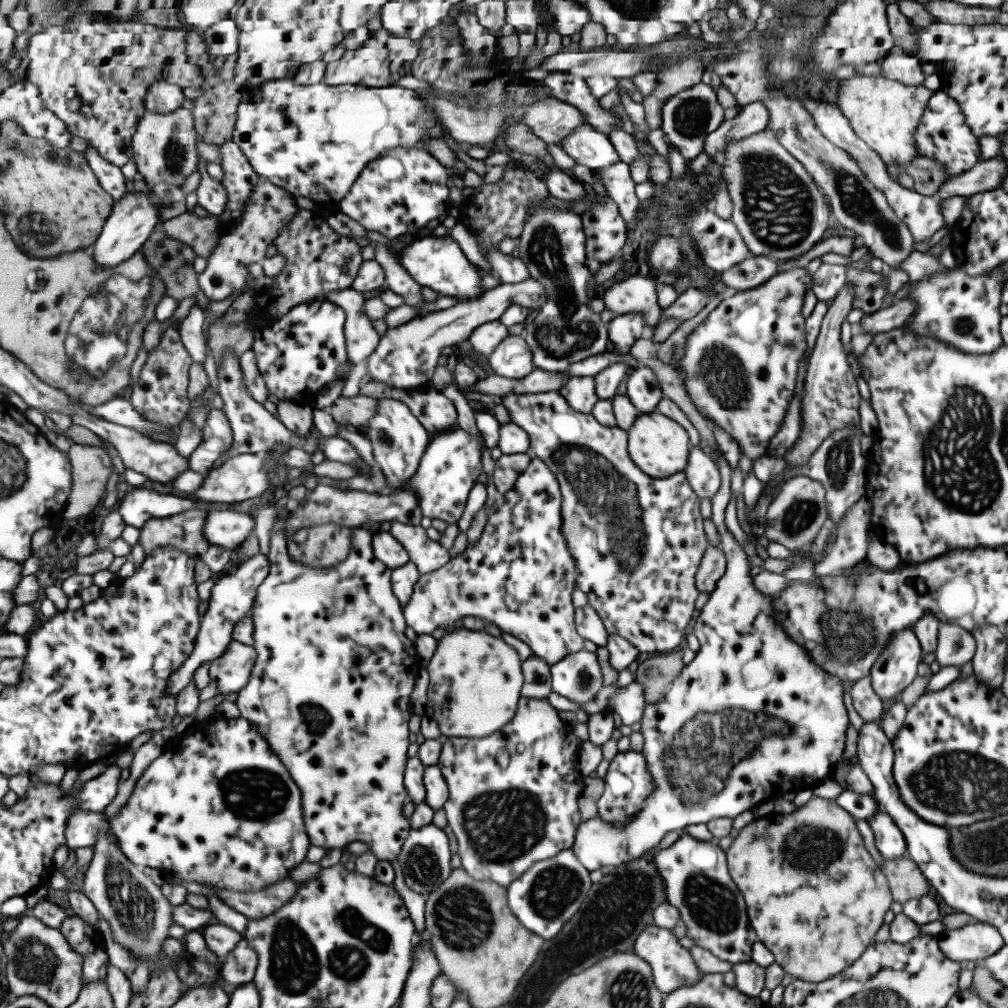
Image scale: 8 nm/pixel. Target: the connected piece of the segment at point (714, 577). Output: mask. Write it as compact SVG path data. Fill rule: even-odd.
M707 544L694 575L694 586L698 592L711 593L717 580L723 575L726 558L720 547Z

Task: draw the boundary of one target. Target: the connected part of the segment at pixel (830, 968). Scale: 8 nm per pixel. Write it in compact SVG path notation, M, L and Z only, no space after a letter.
M811 796L805 804L797 807L794 812L789 814L779 815L771 812L765 817L752 818L748 824L739 829L737 836L724 853L726 854L728 873L742 894L746 906L748 924L755 932L757 941L765 945L765 948L774 957L774 962L781 966L785 973L790 974L795 979L807 982L821 982L850 966L864 952L866 946L874 941L875 933L883 925L883 915L889 910L889 905L892 902L887 881L883 878L882 870L875 865L875 862L863 847L861 836L855 828L855 820L846 810L837 805L833 799Z

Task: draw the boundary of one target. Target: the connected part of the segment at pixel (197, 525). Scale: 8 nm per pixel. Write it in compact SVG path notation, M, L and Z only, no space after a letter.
M189 510L185 514L147 522L139 536L145 556L153 553L158 546L174 546L191 556L202 558L211 545L204 533L209 514L207 510Z

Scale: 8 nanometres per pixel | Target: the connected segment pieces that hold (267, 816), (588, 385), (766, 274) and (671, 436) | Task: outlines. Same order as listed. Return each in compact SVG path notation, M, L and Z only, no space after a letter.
M241 716L237 718L217 717L210 721L207 732L192 732L181 740L174 741L165 752L152 760L150 765L138 778L132 794L120 813L110 822L110 830L118 841L118 847L129 860L139 867L149 866L160 868L167 882L198 882L206 885L221 886L231 890L261 890L266 886L289 879L292 872L307 860L307 852L311 848L311 837L307 830L303 808L303 792L298 783L295 784L292 774L287 774L287 768L279 755L271 748L270 742L263 736L250 719Z
M592 376L569 377L562 383L558 393L563 395L572 408L583 414L589 413L599 399L595 394Z
M749 255L734 267L724 270L720 275L721 282L731 292L755 288L775 274L777 262L773 263L763 255Z
M657 410L640 413L626 433L628 436L626 450L629 459L645 475L651 478L666 478L684 471L690 445L685 430L671 418L660 414Z

